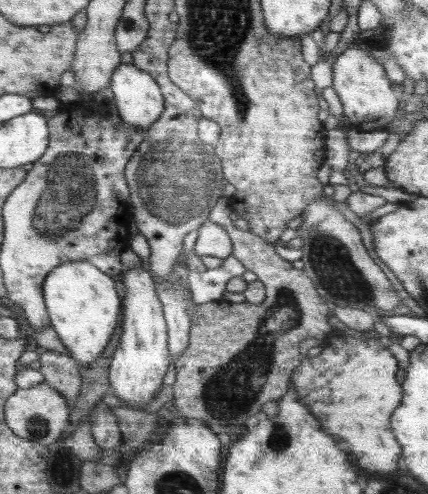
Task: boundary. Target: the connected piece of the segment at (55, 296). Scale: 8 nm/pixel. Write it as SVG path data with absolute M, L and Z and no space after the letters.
M88 262L67 263L58 266L53 273L44 282L44 298L45 305L48 307L50 324L66 350L70 350L69 355L80 364L80 370L81 366L88 368L88 364L98 360L100 354L104 352L104 348L110 343L110 338L114 335L114 329L120 317L122 300L114 288L114 280Z

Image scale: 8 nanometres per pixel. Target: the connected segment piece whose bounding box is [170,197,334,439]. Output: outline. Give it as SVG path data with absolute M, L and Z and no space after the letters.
M221 197L209 213L209 221L218 224L233 243L232 254L246 270L252 271L266 288L266 298L260 304L231 303L220 298L207 303L197 303L191 311L188 347L174 362L176 381L172 386L178 416L186 420L202 420L214 434L229 434L238 439L247 434L252 423L263 416L262 406L280 401L288 392L294 369L301 363L300 344L311 338L326 343L334 329L328 323L328 305L320 298L312 280L303 270L296 270L290 262L276 253L272 243L253 233L239 230L229 218L232 214L229 198Z

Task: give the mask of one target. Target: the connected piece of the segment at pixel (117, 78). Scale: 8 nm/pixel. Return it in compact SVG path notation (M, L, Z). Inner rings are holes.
M120 62L109 87L114 94L114 102L116 102L121 120L130 126L140 128L142 133L145 133L164 112L165 100L156 80L148 72L134 66L133 63Z

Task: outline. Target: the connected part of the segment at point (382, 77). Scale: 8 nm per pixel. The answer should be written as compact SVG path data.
M350 42L344 52L336 58L332 72L331 87L340 98L343 114L348 116L351 127L366 132L386 130L398 110L399 95L392 91L384 66L374 55L358 48L356 42Z

